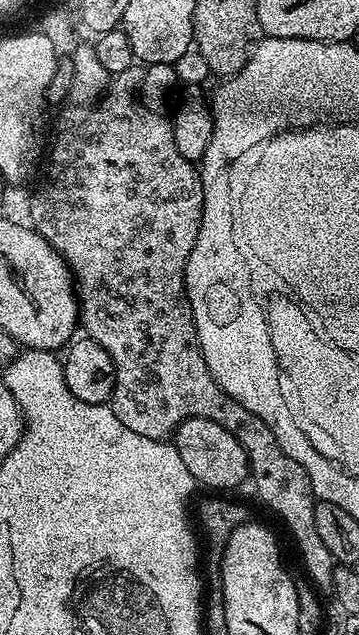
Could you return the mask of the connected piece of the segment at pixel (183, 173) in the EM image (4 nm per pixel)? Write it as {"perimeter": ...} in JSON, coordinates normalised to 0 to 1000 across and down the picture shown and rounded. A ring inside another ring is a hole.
{"perimeter":[[[376,99],[365,106],[354,106],[354,112],[323,117],[306,126],[301,143],[267,165],[203,162],[162,176],[173,178],[162,181],[159,192],[148,197],[148,236],[139,241],[134,236],[131,241],[136,261],[125,266],[125,280],[106,288],[103,299],[92,304],[92,318],[81,323],[84,345],[78,343],[78,346],[86,350],[89,359],[100,361],[109,370],[120,370],[120,376],[131,376],[131,383],[142,389],[153,389],[153,395],[164,395],[170,406],[192,416],[192,428],[209,438],[209,455],[220,463],[220,512],[234,529],[265,534],[265,540],[276,540],[276,546],[287,546],[287,553],[298,553],[298,559],[309,559],[309,572],[320,572],[326,595],[320,597],[320,616],[309,627],[309,643],[331,660],[331,666],[343,666],[343,672],[376,679],[376,685],[409,685],[409,691],[432,691],[435,694],[479,690],[482,677],[493,674],[493,669],[526,657],[588,660],[599,666],[610,666],[610,672],[632,672],[632,679],[643,679],[643,685],[655,685],[655,691],[666,691],[666,698],[677,698],[677,710],[688,710],[696,746],[727,756],[730,792],[805,831],[805,839],[816,844],[830,868],[838,869],[838,883],[850,888],[858,906],[894,932],[905,937],[919,935],[928,929],[936,885],[922,868],[911,868],[900,847],[889,844],[889,835],[877,831],[883,789],[872,781],[866,754],[855,754],[855,742],[844,742],[844,735],[833,729],[822,729],[822,723],[811,723],[811,717],[799,717],[799,710],[788,710],[788,704],[777,704],[777,691],[766,691],[766,685],[755,685],[755,672],[744,672],[744,666],[733,666],[733,660],[721,660],[721,654],[699,654],[699,647],[688,647],[688,641],[655,635],[655,628],[643,628],[643,622],[624,619],[610,609],[610,603],[599,603],[599,597],[560,557],[560,546],[549,542],[543,509],[532,496],[526,472],[515,463],[515,422],[521,420],[521,408],[532,402],[532,389],[543,389],[543,376],[554,370],[554,351],[565,339],[565,288],[552,261],[540,255],[510,250],[499,231],[487,231],[479,195],[451,180],[421,175],[393,161],[387,148],[401,117],[401,107]]]}

